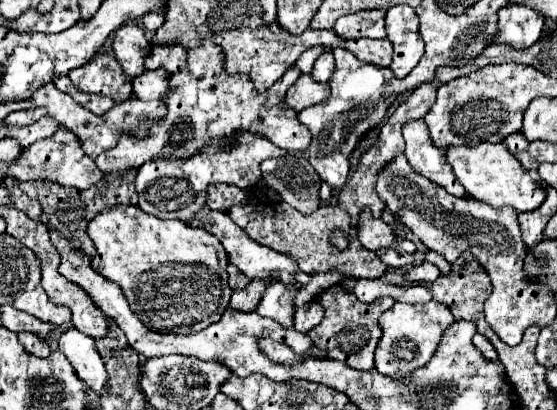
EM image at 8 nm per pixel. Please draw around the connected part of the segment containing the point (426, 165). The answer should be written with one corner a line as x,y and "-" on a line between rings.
416,119
404,125
404,143
404,153
420,175
442,185
456,197
470,197
468,191
460,187
456,177
452,175
452,165
448,165
446,161
446,149
440,149
432,143
424,119

